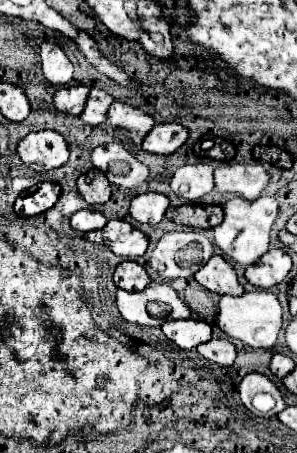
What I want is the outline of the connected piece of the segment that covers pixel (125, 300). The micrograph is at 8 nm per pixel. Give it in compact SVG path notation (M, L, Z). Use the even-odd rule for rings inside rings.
M169 284L147 286L141 292L117 290L115 302L123 320L141 326L161 326L167 320L185 320L191 314Z

